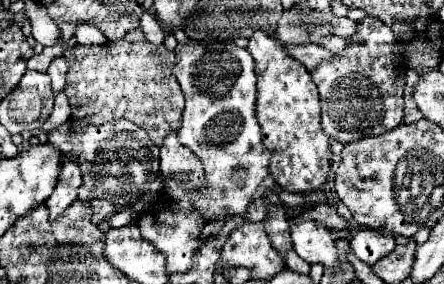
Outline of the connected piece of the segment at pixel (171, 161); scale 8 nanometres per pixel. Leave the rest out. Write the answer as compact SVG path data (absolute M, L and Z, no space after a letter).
M170 131L160 147L160 171L164 175L188 175L186 187L196 189L204 185L204 173L202 173L202 165L200 159L186 149L184 145L178 143L178 137L174 131Z

